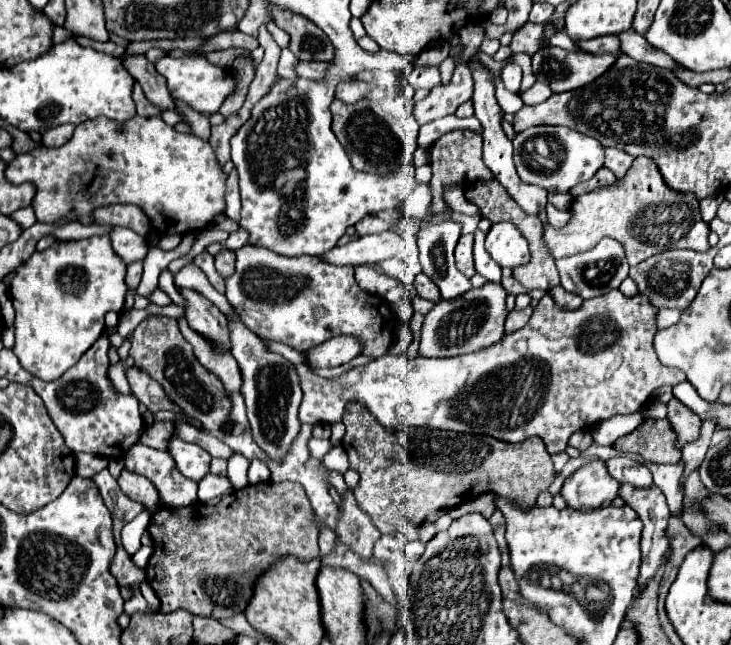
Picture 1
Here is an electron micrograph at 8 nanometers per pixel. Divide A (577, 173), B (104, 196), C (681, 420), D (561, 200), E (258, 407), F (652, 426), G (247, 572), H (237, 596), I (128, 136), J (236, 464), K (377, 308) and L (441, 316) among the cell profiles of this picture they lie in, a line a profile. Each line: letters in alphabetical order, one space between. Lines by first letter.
A
B I
C
D
E
F
G H
J
K
L

